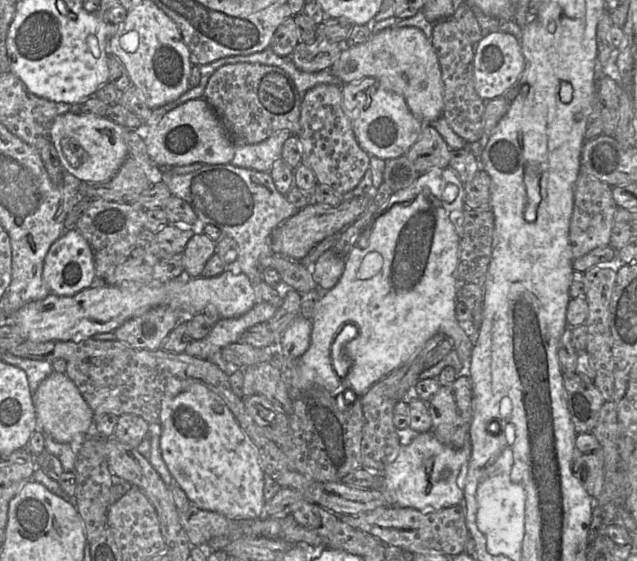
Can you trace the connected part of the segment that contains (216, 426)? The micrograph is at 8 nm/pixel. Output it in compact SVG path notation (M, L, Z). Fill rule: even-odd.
M194 384L161 410L162 458L191 504L232 520L264 515L264 470L258 451L223 399L203 384Z

